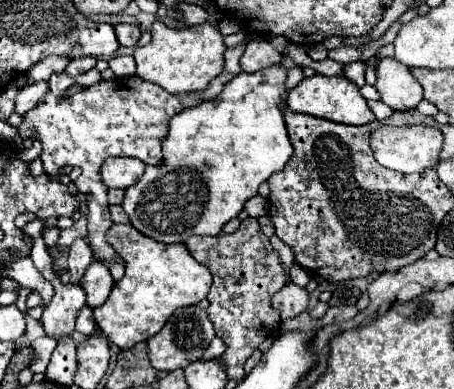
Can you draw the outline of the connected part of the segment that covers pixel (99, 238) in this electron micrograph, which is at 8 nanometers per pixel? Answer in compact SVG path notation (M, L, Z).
M244 45L232 47L224 51L224 71L208 85L202 93L192 95L170 95L154 83L138 81L138 77L100 81L94 87L82 89L70 97L56 97L54 93L46 93L44 99L24 115L18 135L22 139L38 139L42 143L42 159L44 151L54 151L54 159L66 161L66 165L80 167L82 173L76 180L80 193L86 193L88 205L88 239L94 249L94 257L98 261L122 261L110 245L106 245L106 231L112 227L110 211L108 211L108 187L102 185L100 165L114 155L134 157L146 165L158 165L162 161L162 141L168 133L168 123L174 115L186 109L186 105L200 105L204 101L212 101L224 89L224 85L236 77L240 69L240 57L244 53Z

